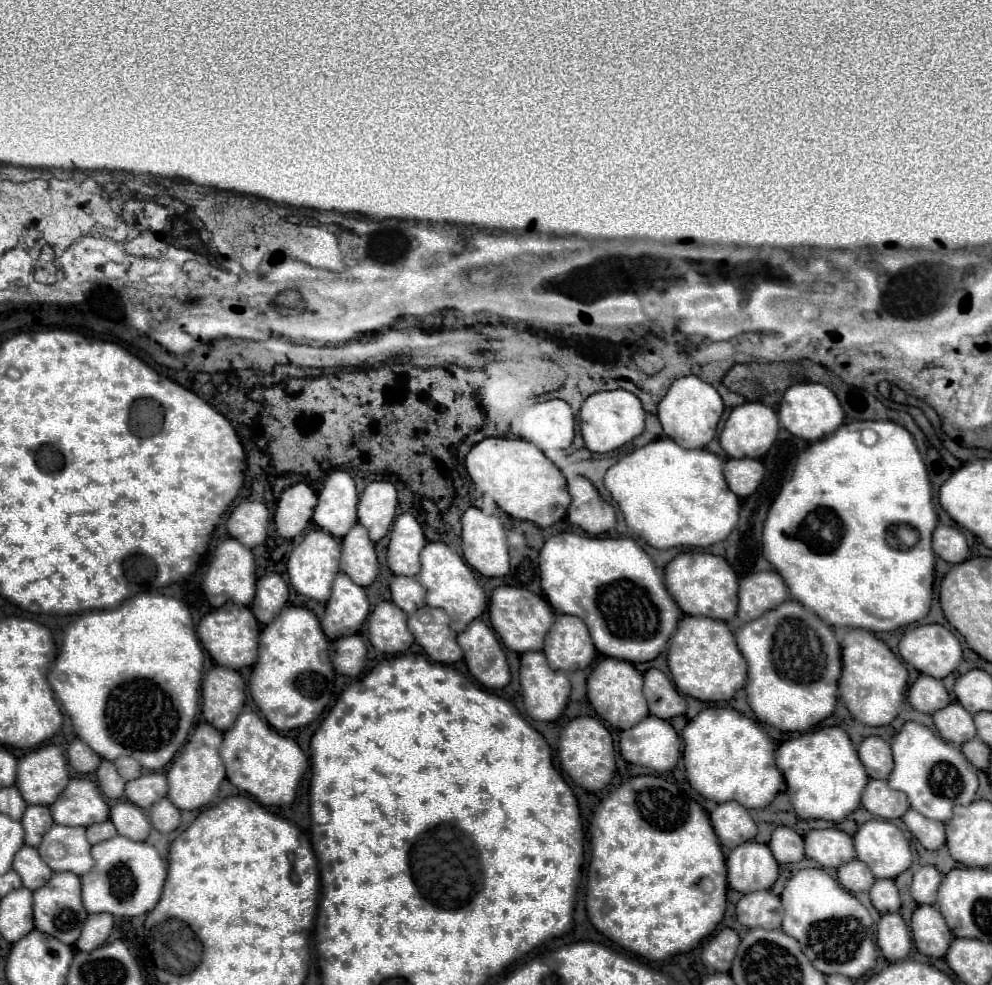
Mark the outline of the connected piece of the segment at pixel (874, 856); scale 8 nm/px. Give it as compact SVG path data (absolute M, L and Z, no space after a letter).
M884 819L866 821L854 835L856 857L864 861L874 877L898 877L912 865L912 851L902 831Z

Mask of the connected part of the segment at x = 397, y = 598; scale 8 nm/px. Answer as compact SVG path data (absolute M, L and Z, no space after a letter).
M394 577L394 581L390 583L390 593L392 601L408 615L426 605L426 589L414 577Z

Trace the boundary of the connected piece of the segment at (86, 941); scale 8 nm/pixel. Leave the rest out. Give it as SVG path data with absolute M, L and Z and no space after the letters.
M110 913L90 915L84 929L82 929L82 935L74 947L78 951L86 951L86 953L90 953L92 949L98 949L100 945L106 943L112 927L114 927L114 917Z

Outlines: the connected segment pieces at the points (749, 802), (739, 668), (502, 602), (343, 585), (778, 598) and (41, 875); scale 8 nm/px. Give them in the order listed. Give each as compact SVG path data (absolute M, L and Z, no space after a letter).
M708 707L700 711L684 727L682 739L688 783L706 799L716 803L738 801L746 809L760 809L770 805L784 787L784 777L774 765L774 741L756 721L736 709Z
M682 611L681 619L680 625L677 625L676 633L672 634L670 649L668 649L668 667L670 667L672 679L676 683L676 689L686 695L692 695L700 701L728 701L728 699L732 699L734 693L740 691L746 683L746 661L736 647L736 639L734 639L732 631L728 629L728 625L724 621L716 621L716 619L710 619L704 615L686 615Z
M496 587L490 597L490 623L494 631L500 635L502 643L516 653L526 653L526 651L536 651L542 649L544 637L548 629L552 627L554 613L550 605L536 593L524 589L524 587Z
M338 573L332 597L328 597L326 611L322 617L322 631L328 639L358 633L370 613L366 591L356 585L346 573Z
M776 571L752 572L744 575L739 581L738 591L738 619L742 623L754 621L756 617L762 617L768 609L776 609L776 605L784 603L788 599L788 587L784 585L784 579Z
M24 845L16 853L12 869L20 875L22 885L32 891L44 887L48 883L48 879L52 877L52 869L48 869L48 865L44 865L42 857L38 855L38 849L30 847L30 845Z

